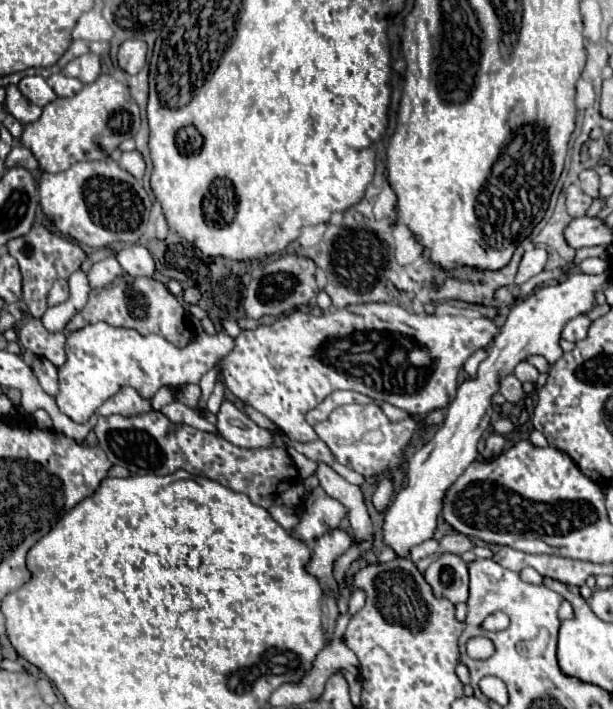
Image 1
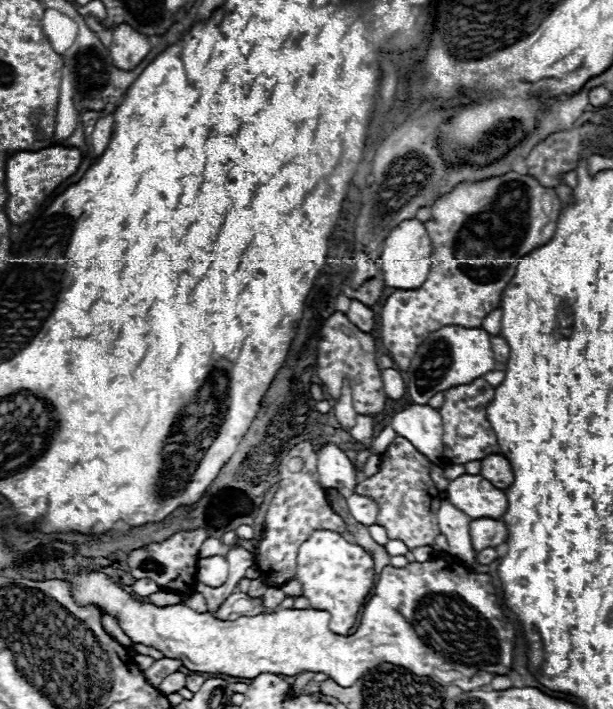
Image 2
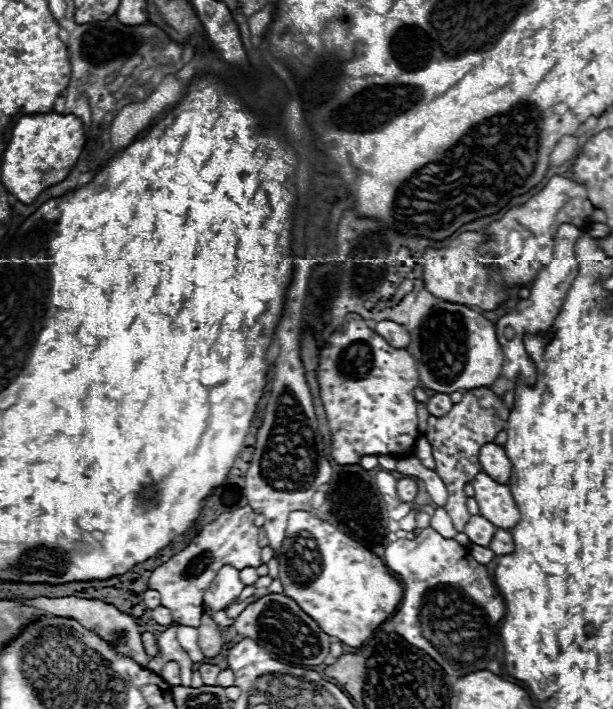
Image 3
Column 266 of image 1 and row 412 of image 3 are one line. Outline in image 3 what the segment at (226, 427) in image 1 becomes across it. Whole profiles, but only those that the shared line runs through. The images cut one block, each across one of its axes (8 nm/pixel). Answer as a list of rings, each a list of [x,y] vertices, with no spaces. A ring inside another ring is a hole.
[[[436,392],[436,394],[428,400],[428,404],[426,404],[426,408],[428,408],[428,412],[430,412],[432,416],[444,416],[452,406],[454,406],[454,404],[452,404],[452,398],[450,398],[450,394],[446,394],[446,392]]]

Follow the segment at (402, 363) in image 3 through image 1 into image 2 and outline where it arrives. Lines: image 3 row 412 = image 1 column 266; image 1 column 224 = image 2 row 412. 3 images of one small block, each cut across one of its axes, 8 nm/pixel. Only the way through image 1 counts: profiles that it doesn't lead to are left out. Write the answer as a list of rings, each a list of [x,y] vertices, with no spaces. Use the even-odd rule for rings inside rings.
[[[334,312],[320,330],[318,342],[318,376],[324,382],[324,390],[332,400],[338,400],[342,394],[344,382],[352,388],[352,402],[356,414],[372,416],[374,420],[386,410],[386,392],[382,384],[382,370],[376,364],[376,340],[374,336],[362,332],[354,326],[344,312]]]

